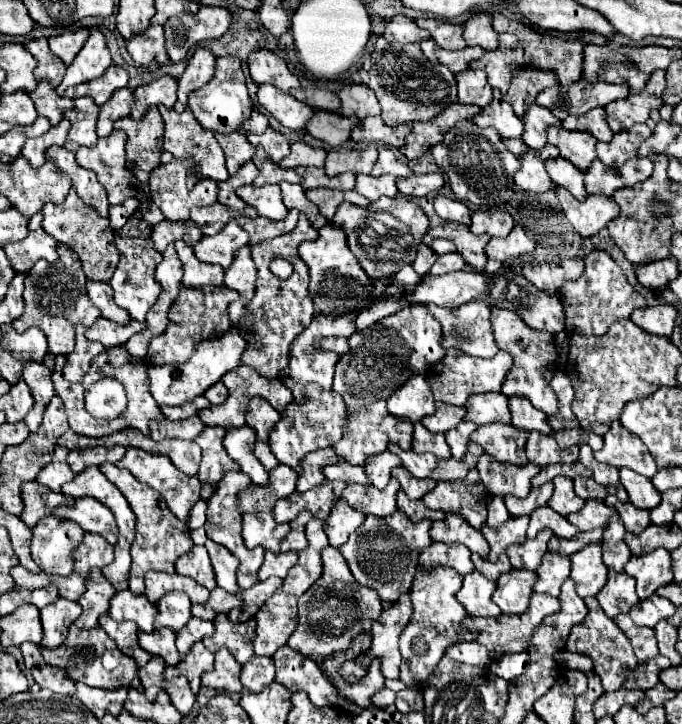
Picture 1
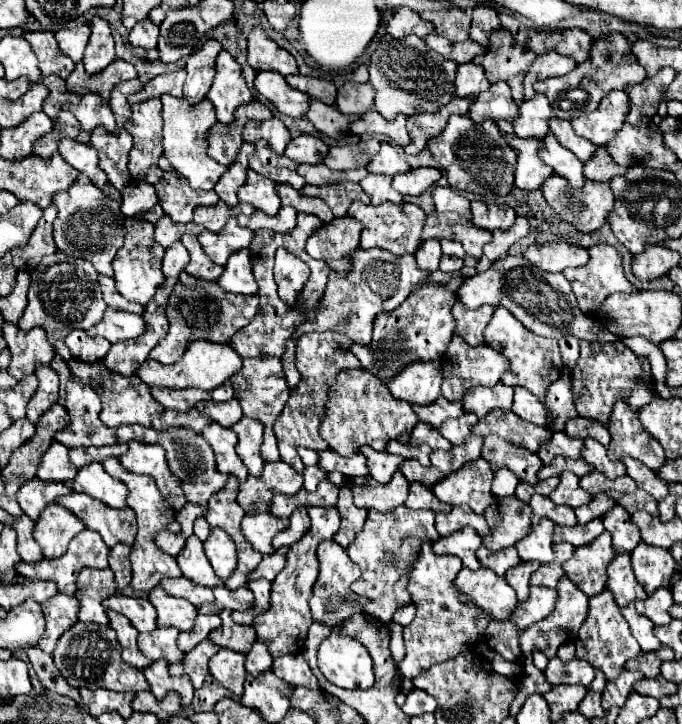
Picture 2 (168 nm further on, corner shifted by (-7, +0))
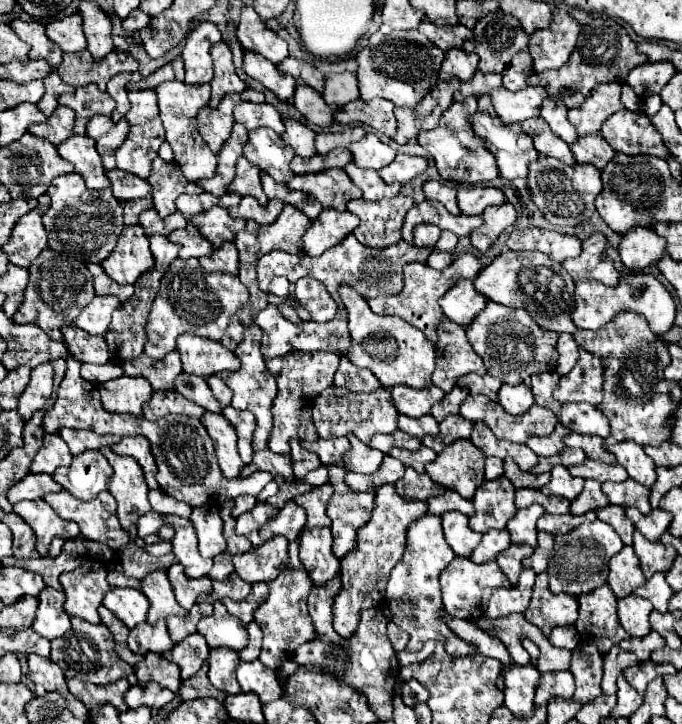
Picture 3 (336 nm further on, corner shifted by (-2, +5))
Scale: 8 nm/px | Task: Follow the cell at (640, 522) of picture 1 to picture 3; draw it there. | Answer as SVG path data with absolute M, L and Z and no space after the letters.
M627 478L621 484L615 482L607 482L603 484L603 492L609 496L611 504L617 506L635 506L641 514L649 514L651 506L649 506L649 488L645 488L643 484Z

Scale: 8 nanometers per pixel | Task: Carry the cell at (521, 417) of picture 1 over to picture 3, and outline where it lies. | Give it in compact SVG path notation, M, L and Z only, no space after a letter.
M503 384L499 390L499 404L509 414L525 414L535 402L531 398L531 390L527 390L525 384L517 384L517 386Z

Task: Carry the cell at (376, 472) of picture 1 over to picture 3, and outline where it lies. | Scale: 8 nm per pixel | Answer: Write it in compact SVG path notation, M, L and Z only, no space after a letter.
M349 434L347 438L351 442L351 450L343 456L345 468L355 470L355 472L363 472L363 474L373 474L375 470L379 470L385 454L365 446L363 442L359 442L359 438L355 438L355 434Z

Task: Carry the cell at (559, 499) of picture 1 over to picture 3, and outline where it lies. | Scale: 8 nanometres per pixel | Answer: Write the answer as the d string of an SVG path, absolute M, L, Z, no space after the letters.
M555 466L551 470L551 482L545 484L541 490L547 496L561 496L561 498L573 500L583 490L583 482L585 482L583 478L571 476L565 466Z

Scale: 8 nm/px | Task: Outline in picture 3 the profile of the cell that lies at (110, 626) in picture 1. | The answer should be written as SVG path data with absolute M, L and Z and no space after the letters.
M99 606L99 616L101 616L101 622L113 632L115 636L115 652L119 654L121 660L125 660L127 664L135 666L137 662L143 660L143 656L139 654L131 654L129 646L127 646L127 634L129 634L129 628L123 626L123 622L119 622L119 618L115 618L115 614L111 614L105 606Z

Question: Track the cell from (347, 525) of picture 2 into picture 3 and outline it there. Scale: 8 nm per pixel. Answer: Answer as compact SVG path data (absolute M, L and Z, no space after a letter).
M343 466L329 468L329 484L335 490L327 506L327 516L333 522L333 552L337 558L343 558L349 550L353 550L357 530L369 520L373 512L375 492L353 492L345 484Z

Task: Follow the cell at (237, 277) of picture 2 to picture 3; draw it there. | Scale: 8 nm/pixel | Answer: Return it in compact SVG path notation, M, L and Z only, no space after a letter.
M225 242L217 252L213 252L211 256L205 256L199 262L209 274L211 272L227 272L233 276L239 274L239 256L233 242Z

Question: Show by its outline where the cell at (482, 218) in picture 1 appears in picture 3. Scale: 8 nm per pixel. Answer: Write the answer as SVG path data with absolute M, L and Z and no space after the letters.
M459 188L457 202L459 202L461 214L481 216L487 206L501 206L507 200L503 192L497 188Z

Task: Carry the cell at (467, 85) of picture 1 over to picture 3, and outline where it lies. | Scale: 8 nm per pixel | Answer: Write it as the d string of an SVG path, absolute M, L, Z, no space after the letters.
M449 50L445 54L439 76L441 80L459 78L461 82L467 82L467 78L471 78L471 74L475 72L477 72L477 54L467 54L463 50Z

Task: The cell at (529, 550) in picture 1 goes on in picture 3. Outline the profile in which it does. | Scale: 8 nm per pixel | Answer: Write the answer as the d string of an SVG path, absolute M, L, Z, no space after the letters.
M533 504L531 508L517 510L517 514L507 522L507 530L511 534L511 542L517 546L537 546L537 520L543 516L543 506Z

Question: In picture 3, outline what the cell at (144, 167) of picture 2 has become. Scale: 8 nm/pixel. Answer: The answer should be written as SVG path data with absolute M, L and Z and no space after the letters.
M133 90L129 92L129 102L131 110L125 114L125 118L131 124L127 140L117 148L115 158L117 158L117 168L131 172L139 178L147 178L153 168L153 160L157 158L157 152L161 144L165 142L165 130L159 118L159 108L157 108L157 94L155 90Z

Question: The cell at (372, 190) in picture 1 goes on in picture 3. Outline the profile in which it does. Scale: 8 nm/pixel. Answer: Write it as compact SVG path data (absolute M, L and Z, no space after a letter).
M353 162L345 166L345 172L349 174L349 178L353 180L355 186L359 186L363 190L363 198L365 200L381 200L381 198L393 198L399 194L401 184L385 184L381 180L381 176L375 170L361 170L359 166L355 166Z

